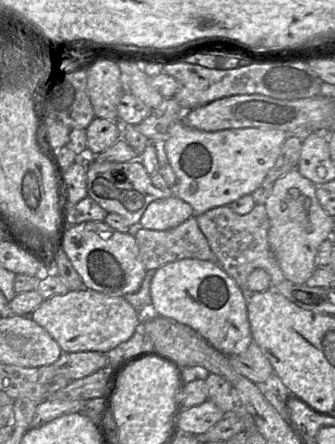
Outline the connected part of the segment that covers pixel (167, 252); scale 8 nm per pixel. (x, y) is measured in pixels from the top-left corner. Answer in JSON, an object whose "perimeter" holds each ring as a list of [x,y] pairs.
{"perimeter":[[[195,216],[190,217],[175,228],[164,231],[149,230],[139,225],[134,228],[134,237],[146,271],[156,270],[162,265],[185,258],[218,263],[217,257],[209,247],[206,237],[200,230]]]}

